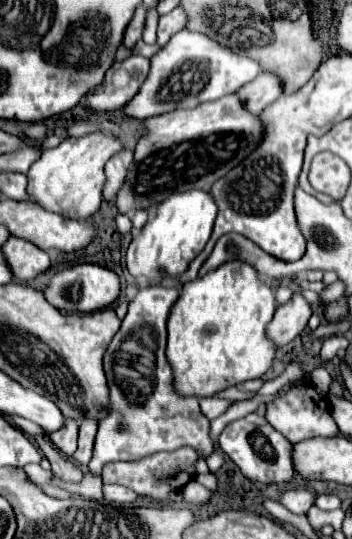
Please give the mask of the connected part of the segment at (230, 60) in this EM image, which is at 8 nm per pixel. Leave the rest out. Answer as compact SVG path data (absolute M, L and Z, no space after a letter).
M182 29L174 33L170 41L150 57L148 77L140 85L136 97L132 97L122 107L122 113L132 119L146 119L174 109L190 109L204 101L234 93L240 89L240 85L252 81L258 73L260 65L256 65L256 61L220 47L216 41L204 37L202 33Z

